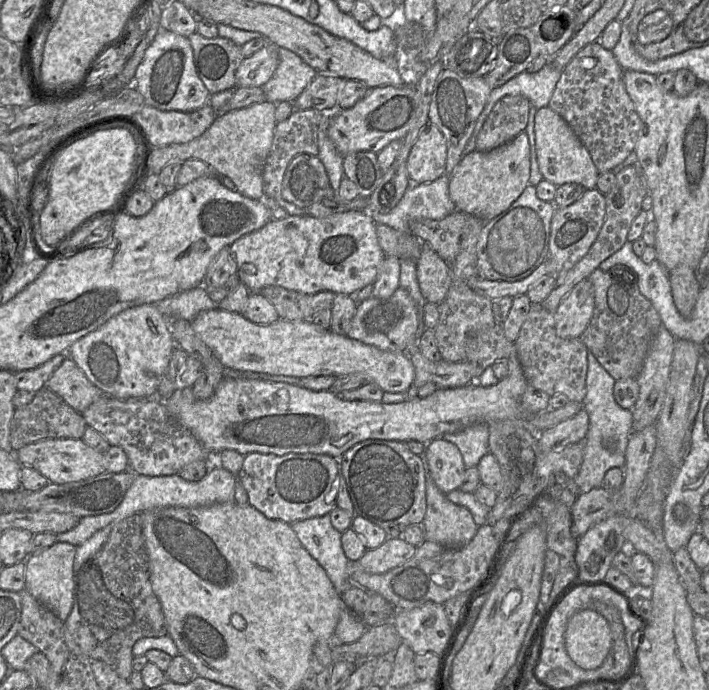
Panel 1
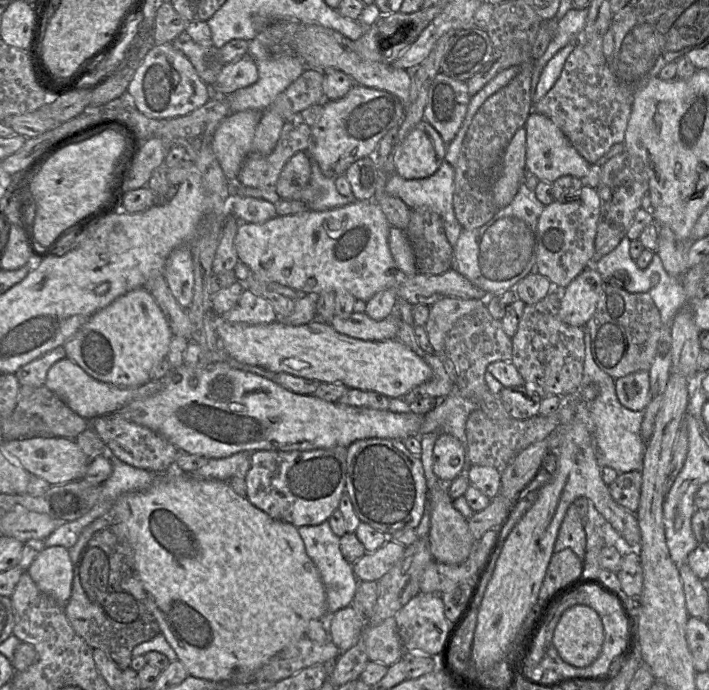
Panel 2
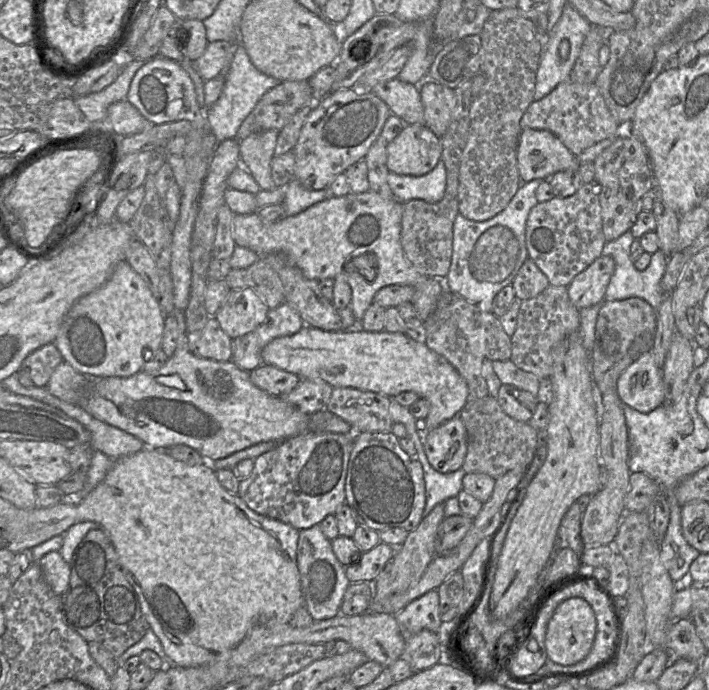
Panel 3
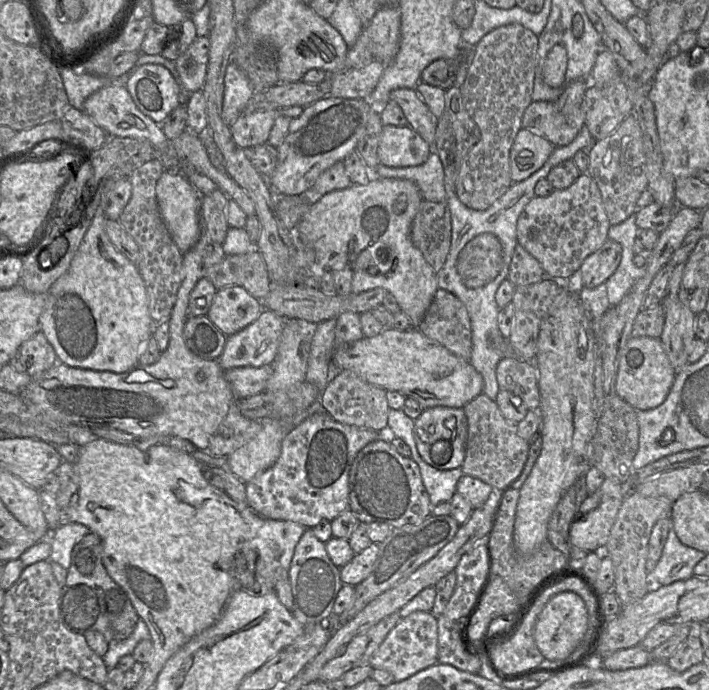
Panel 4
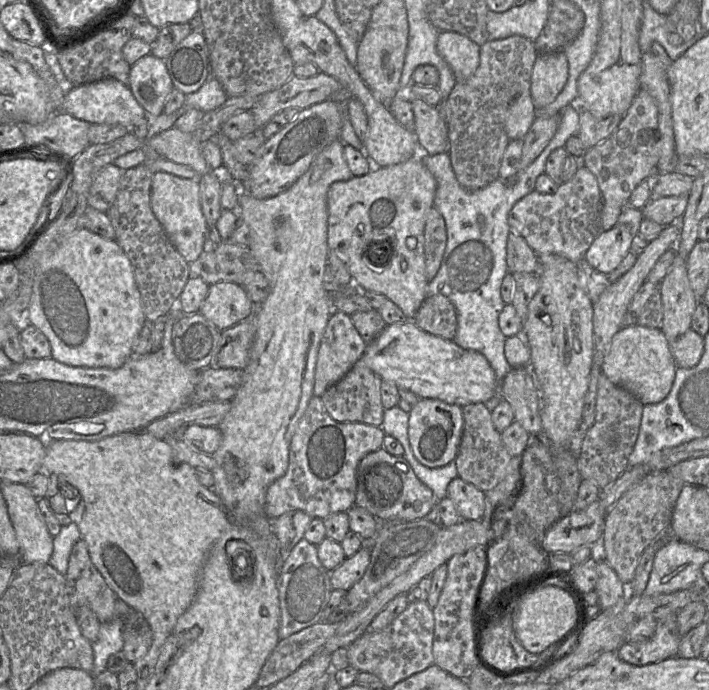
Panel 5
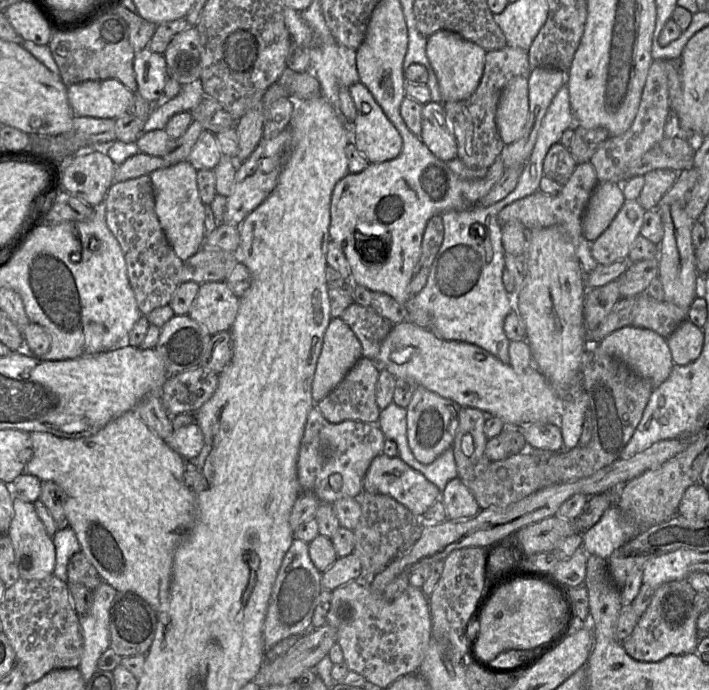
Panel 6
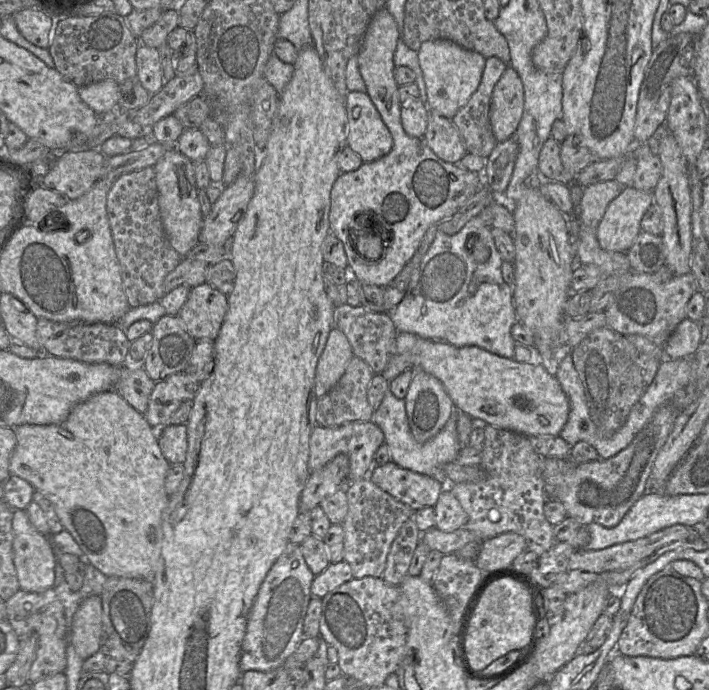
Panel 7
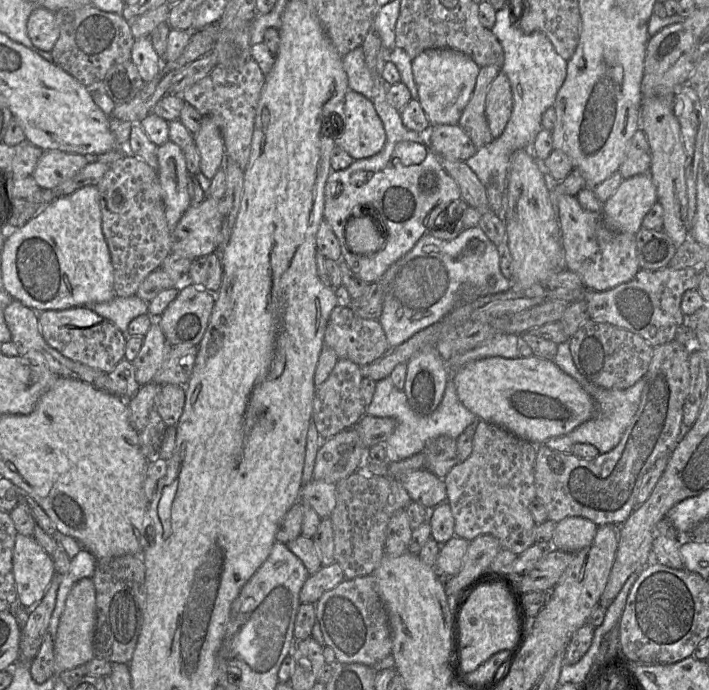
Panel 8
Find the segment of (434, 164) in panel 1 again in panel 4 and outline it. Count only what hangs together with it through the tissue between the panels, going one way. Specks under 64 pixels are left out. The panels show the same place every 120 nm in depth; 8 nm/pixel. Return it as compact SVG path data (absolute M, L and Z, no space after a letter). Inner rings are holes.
M383 125L378 144L381 164L393 167L418 166L432 152L432 147L409 125Z

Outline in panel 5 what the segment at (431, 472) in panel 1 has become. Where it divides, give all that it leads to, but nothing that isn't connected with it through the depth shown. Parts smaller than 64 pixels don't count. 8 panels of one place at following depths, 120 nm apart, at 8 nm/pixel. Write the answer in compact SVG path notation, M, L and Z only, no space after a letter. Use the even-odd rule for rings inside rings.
M420 398L409 412L408 438L416 459L429 468L455 461L464 426L462 407L438 399Z

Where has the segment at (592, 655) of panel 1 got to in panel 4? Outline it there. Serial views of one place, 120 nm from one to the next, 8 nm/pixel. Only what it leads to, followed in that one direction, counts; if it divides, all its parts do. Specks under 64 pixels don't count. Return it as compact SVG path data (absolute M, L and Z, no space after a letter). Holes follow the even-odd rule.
M561 592L554 596L538 616L534 640L543 657L550 661L567 659L580 645L588 629L588 611L580 596L574 592Z

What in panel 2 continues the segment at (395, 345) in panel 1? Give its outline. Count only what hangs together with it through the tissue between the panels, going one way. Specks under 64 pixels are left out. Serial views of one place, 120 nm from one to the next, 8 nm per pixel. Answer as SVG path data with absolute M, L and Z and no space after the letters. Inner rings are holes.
M395 306L394 310L380 321L371 319L365 312L352 312L349 315L334 315L328 323L341 334L365 341L382 341L396 338L401 322L402 318Z

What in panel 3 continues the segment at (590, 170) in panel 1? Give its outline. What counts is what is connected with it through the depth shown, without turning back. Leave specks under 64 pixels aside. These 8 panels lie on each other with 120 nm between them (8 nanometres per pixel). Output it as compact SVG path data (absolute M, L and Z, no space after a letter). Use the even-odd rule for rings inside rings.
M523 129L519 134L517 166L523 183L534 179L549 179L553 174L564 170L577 171L580 162L563 143L547 130Z

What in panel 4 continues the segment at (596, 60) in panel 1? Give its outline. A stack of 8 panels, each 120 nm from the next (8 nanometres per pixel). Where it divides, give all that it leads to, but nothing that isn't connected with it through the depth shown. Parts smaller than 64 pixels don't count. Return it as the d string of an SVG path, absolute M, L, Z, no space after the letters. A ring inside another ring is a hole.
M535 101L526 108L521 126L548 140L554 147L569 145L585 125L582 107L568 114L556 108L556 102Z

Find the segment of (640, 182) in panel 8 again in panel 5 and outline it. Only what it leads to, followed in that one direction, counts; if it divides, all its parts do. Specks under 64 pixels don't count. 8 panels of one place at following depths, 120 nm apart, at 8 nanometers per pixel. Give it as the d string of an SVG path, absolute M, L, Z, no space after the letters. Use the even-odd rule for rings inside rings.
M617 223L607 231L601 231L585 253L588 264L602 274L612 272L629 252L633 239L629 228Z

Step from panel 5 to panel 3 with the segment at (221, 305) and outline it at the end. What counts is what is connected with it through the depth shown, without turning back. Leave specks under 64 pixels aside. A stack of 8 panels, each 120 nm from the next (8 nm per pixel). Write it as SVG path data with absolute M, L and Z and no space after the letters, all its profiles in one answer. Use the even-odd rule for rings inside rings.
M234 289L214 316L231 339L255 330L266 319L268 306L253 289Z

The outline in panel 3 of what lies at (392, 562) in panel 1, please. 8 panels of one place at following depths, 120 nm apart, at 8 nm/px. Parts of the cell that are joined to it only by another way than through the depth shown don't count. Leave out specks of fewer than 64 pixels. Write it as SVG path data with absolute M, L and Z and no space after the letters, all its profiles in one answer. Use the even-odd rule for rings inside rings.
M379 542L367 552L363 552L356 563L345 566L346 576L351 583L372 582L392 559L396 548Z

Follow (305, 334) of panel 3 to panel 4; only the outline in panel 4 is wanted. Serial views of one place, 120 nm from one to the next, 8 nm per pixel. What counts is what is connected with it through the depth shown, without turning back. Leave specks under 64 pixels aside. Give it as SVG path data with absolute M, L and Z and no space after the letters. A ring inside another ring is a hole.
M414 327L406 331L385 328L373 337L363 337L353 343L347 351L337 351L333 356L333 362L340 369L351 370L372 385L381 387L386 391L397 391L405 397L415 399L422 410L436 406L463 409L468 402L483 393L483 378L470 361L456 356Z

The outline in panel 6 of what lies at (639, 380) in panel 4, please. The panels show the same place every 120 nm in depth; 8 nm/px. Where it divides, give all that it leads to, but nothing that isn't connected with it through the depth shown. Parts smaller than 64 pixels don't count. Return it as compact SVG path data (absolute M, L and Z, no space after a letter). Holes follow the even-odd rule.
M633 325L622 327L607 335L599 345L604 352L623 361L636 374L649 380L653 388L668 378L674 365L666 338L648 328Z

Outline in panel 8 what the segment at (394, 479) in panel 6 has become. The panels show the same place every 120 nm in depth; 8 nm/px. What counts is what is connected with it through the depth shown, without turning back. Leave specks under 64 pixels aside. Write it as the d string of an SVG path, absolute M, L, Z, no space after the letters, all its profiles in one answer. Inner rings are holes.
M427 469L404 473L397 478L409 494L411 501L428 510L447 501L445 481Z

